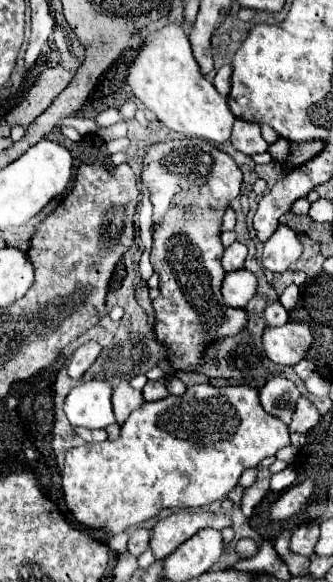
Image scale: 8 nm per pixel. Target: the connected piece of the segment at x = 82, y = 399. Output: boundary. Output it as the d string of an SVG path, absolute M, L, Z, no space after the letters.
M80 381L70 389L64 401L64 413L74 427L80 425L86 429L104 429L106 425L116 423L110 397L112 387L106 381Z

